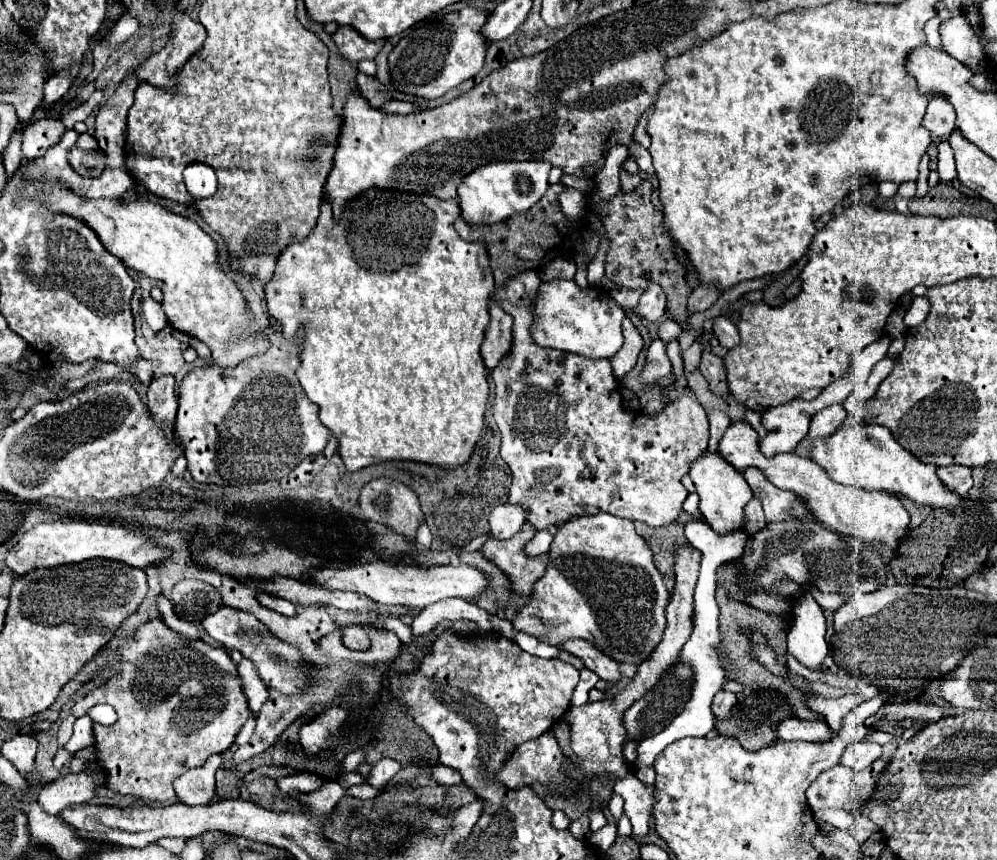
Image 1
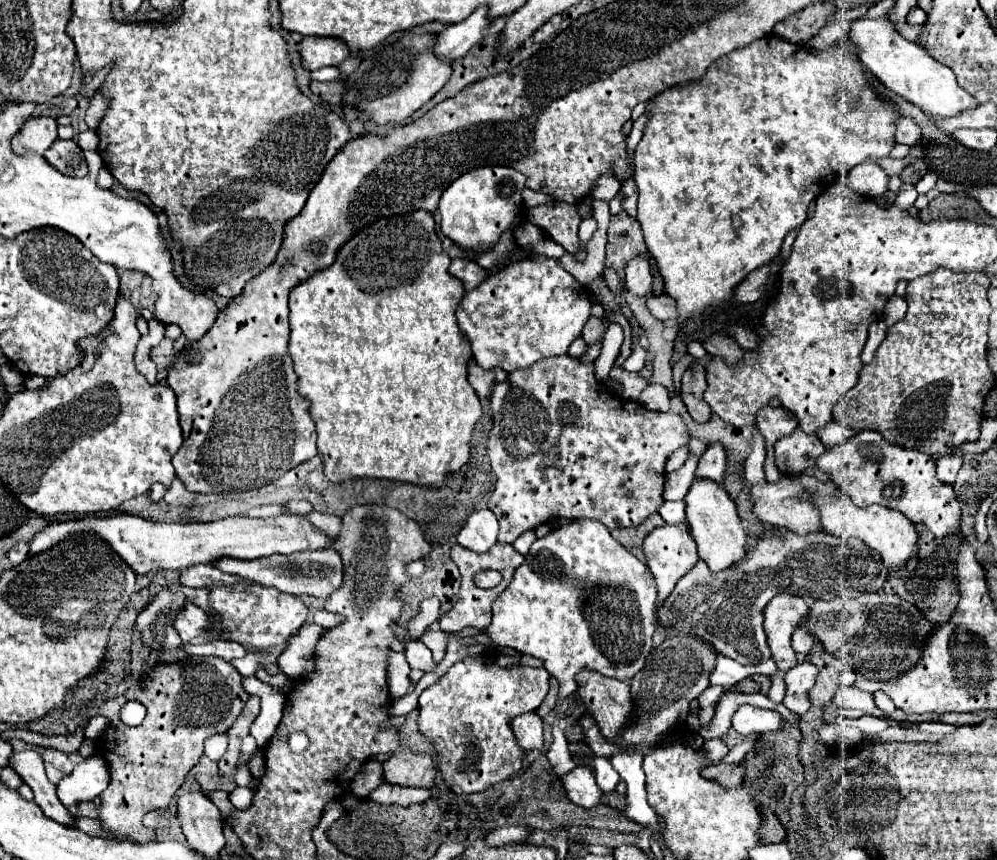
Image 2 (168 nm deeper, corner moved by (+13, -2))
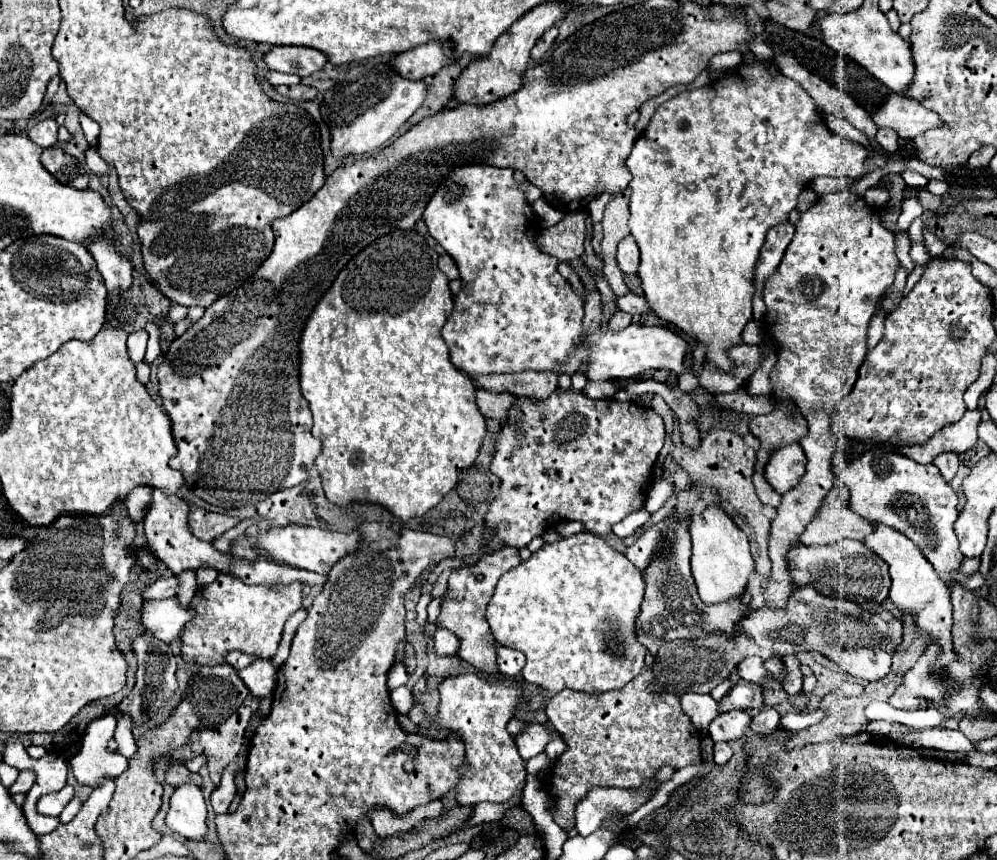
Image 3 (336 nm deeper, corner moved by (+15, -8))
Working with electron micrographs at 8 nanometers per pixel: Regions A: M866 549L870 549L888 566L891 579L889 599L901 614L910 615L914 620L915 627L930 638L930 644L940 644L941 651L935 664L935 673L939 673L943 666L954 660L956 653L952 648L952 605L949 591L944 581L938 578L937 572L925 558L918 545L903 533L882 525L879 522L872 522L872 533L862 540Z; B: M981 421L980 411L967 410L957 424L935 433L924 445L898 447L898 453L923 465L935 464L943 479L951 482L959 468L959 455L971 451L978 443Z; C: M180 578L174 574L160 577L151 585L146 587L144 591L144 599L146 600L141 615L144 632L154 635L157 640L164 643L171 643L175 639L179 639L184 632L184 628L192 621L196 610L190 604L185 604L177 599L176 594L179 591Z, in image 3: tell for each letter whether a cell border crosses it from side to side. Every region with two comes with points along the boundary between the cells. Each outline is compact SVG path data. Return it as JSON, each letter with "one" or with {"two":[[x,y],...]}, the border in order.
{"A":"one","B":{"two":[[958,456],[953,451],[941,452],[932,461],[933,463]]},"C":{"two":[[175,596],[160,598],[146,600]]}}

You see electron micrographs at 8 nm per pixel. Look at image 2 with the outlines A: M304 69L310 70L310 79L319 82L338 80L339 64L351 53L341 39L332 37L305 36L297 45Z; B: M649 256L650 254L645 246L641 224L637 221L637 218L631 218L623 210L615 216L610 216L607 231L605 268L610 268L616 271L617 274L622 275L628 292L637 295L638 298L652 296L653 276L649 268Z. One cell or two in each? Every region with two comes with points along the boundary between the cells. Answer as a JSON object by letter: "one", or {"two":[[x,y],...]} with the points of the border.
{"A":{"two":[[337,66],[326,65],[310,72]]},"B":{"two":[[648,257],[646,255],[637,255],[631,258],[624,267],[623,275]]}}

